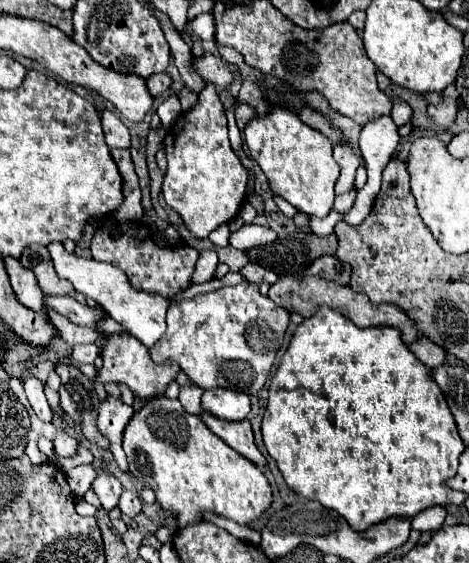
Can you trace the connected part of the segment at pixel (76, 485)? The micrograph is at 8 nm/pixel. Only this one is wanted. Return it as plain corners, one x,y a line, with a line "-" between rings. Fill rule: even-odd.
79,465
67,473
67,483
69,483
71,491
75,493
75,497
83,497
85,491
91,489
91,483
95,477
97,477
97,473
95,473
93,465

